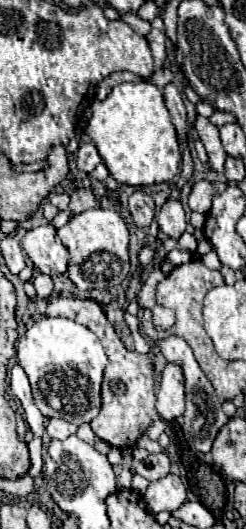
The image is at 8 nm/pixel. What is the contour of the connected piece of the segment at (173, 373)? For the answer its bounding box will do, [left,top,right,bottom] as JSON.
[156,364,184,422]

